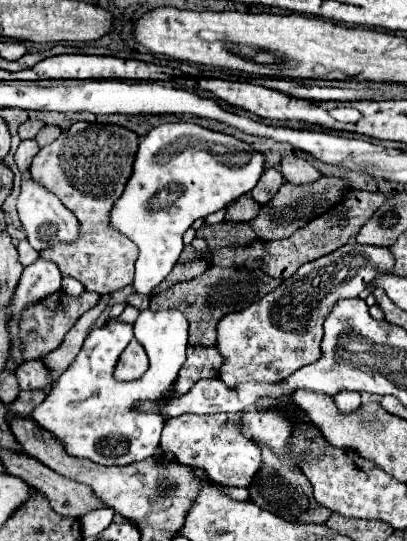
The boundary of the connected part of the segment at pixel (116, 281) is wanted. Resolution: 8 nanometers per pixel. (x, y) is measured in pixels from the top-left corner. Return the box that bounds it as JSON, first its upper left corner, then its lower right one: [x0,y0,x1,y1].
[31,122,139,292]

